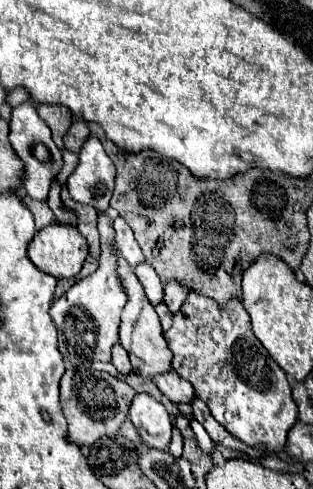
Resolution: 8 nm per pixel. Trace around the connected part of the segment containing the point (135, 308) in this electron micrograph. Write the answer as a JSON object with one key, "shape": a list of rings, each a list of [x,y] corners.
{"shape":[[[114,245],[112,247],[114,255],[116,255],[116,275],[120,275],[120,283],[128,295],[128,303],[122,311],[122,323],[120,323],[120,343],[122,347],[128,351],[130,355],[130,363],[132,363],[132,371],[140,377],[152,379],[158,373],[164,373],[168,369],[172,369],[172,353],[168,351],[168,343],[162,337],[162,329],[160,329],[160,321],[158,315],[154,311],[154,307],[150,305],[144,287],[140,285],[138,277],[134,275],[134,269],[128,265],[128,261],[122,257],[120,249]]]}

